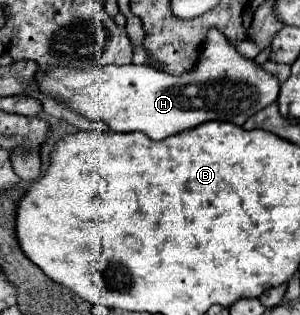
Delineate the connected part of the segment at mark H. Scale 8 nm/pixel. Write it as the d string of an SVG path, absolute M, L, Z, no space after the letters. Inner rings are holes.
M209 31L205 39L205 47L201 53L201 59L197 67L181 77L169 75L165 71L157 71L149 65L105 65L105 67L95 67L95 69L69 69L69 67L49 67L47 71L39 71L37 77L37 87L45 95L53 95L53 99L59 105L65 105L69 111L85 117L85 119L99 119L109 125L111 131L117 133L135 133L141 131L147 137L159 141L165 139L173 133L193 129L201 121L229 121L235 125L245 123L249 115L255 111L261 111L263 107L271 105L277 99L279 91L279 81L265 73L261 67L257 67L253 61L247 61L241 57L235 47L227 43L227 39L219 31Z

